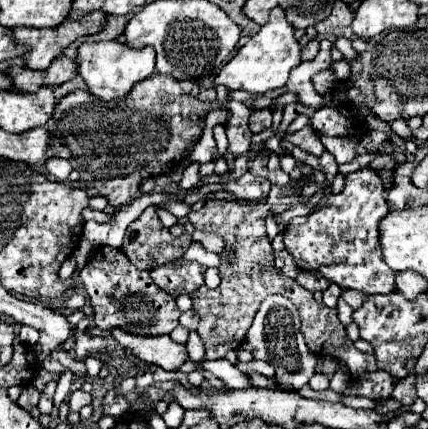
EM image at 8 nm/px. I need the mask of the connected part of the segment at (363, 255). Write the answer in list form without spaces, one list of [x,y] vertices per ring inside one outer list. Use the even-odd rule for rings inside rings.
[[[362,168],[346,174],[344,190],[332,194],[302,226],[288,228],[284,246],[294,256],[298,268],[320,272],[340,288],[354,288],[364,294],[388,294],[394,290],[396,272],[384,264],[378,242],[378,222],[388,212],[390,206],[380,176],[370,168]]]

